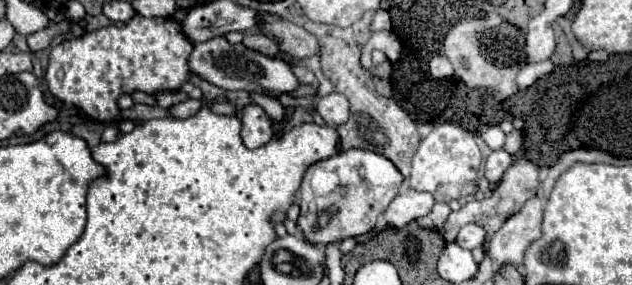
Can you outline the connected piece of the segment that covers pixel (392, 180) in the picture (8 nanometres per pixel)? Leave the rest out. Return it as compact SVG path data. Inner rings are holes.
M365 148L341 150L307 168L299 190L301 216L297 226L313 244L329 244L349 236L361 236L375 228L377 216L387 210L391 200L399 194L401 184L403 176L389 158Z

